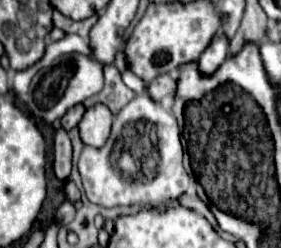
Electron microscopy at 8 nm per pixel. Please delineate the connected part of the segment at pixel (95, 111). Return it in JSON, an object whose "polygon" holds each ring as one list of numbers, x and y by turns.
{"polygon":[[94,105,86,109,82,121,78,123,80,139,84,145,100,149,110,135,110,127,112,127,112,113,108,111,108,107]]}

